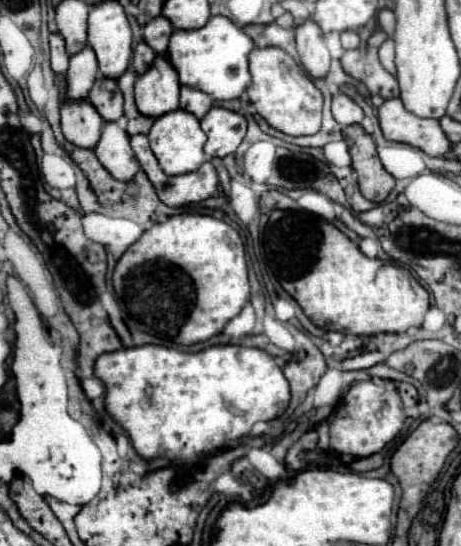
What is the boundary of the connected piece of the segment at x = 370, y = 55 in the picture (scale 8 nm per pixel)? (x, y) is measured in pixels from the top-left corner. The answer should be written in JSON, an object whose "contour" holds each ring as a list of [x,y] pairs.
{"contour":[[[376,31],[368,39],[368,51],[366,53],[344,51],[342,65],[346,73],[364,81],[372,95],[382,95],[384,99],[392,99],[400,95],[400,89],[398,89],[398,81],[378,61],[378,47],[382,45],[384,39],[386,39],[386,33]]]}

